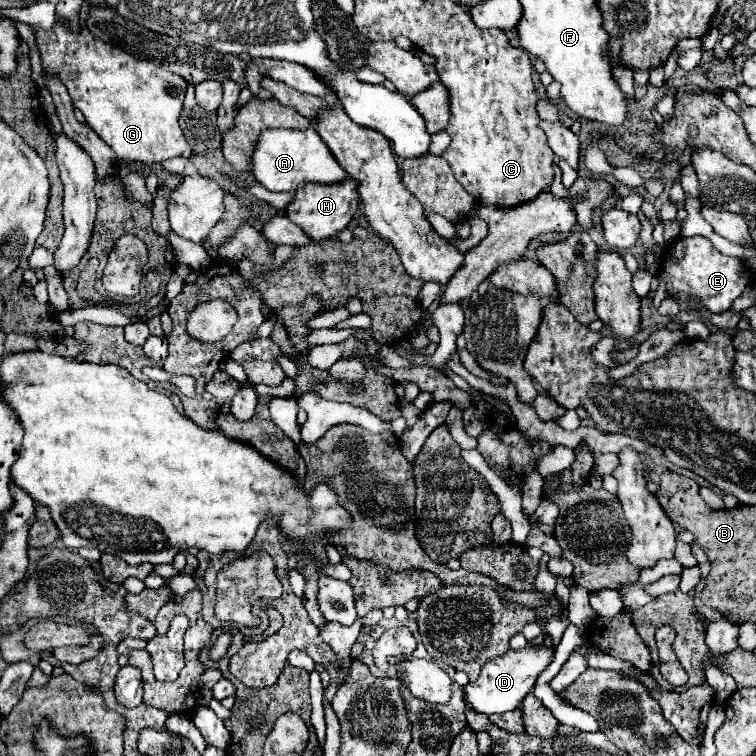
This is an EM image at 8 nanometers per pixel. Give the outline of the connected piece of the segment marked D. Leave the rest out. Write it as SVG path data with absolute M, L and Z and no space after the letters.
M543 646L543 648L525 648L521 652L513 652L507 650L503 656L497 656L493 660L489 660L483 668L481 674L475 682L469 682L463 686L463 698L465 704L479 712L479 714L503 714L509 710L519 708L521 700L531 692L537 676L549 666L549 662L553 660L553 648L551 646Z

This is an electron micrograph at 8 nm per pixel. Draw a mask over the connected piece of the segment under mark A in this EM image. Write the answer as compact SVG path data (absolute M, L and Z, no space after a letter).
M313 126L307 130L263 130L251 152L251 174L269 192L295 192L301 182L333 184L347 178L347 172L339 166L335 156L331 156L331 150L323 144Z

